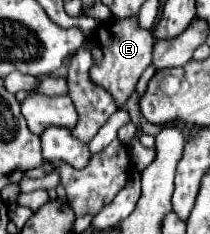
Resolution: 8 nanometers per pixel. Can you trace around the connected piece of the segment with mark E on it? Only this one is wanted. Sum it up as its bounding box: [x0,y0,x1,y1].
[89,18,153,108]

